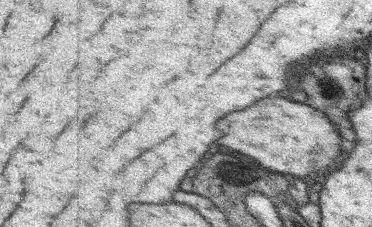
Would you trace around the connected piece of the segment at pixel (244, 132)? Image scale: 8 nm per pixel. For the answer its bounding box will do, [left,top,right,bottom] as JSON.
[218,98,342,176]

